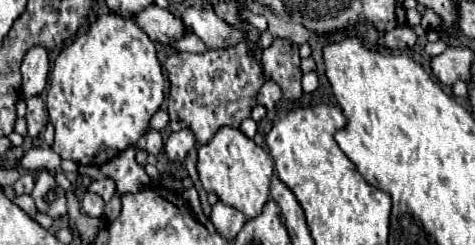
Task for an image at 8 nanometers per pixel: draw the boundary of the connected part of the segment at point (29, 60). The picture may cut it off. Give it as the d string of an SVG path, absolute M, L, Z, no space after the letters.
M37 45L31 47L21 63L21 75L23 75L23 97L29 99L33 95L39 95L47 85L49 75L49 55L47 49Z

